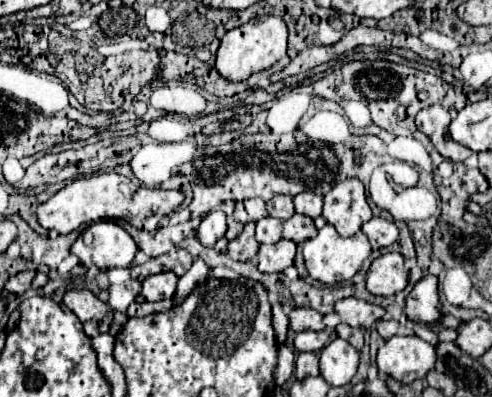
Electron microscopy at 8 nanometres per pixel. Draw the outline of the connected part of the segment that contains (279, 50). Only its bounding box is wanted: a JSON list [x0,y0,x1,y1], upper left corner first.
[217,16,287,82]

